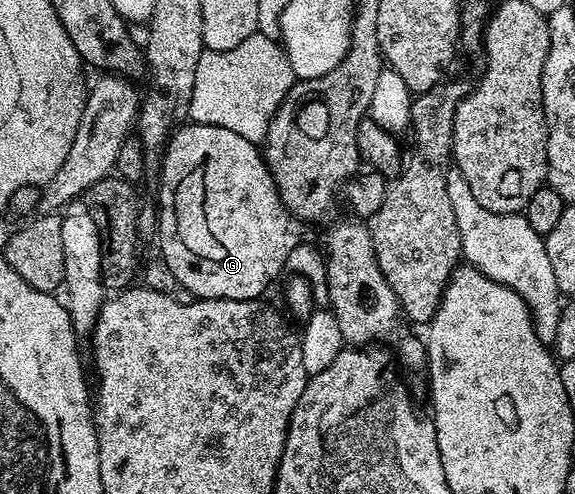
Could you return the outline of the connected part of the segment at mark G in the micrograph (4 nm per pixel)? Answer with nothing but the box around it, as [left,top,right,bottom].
[156,122,304,302]

